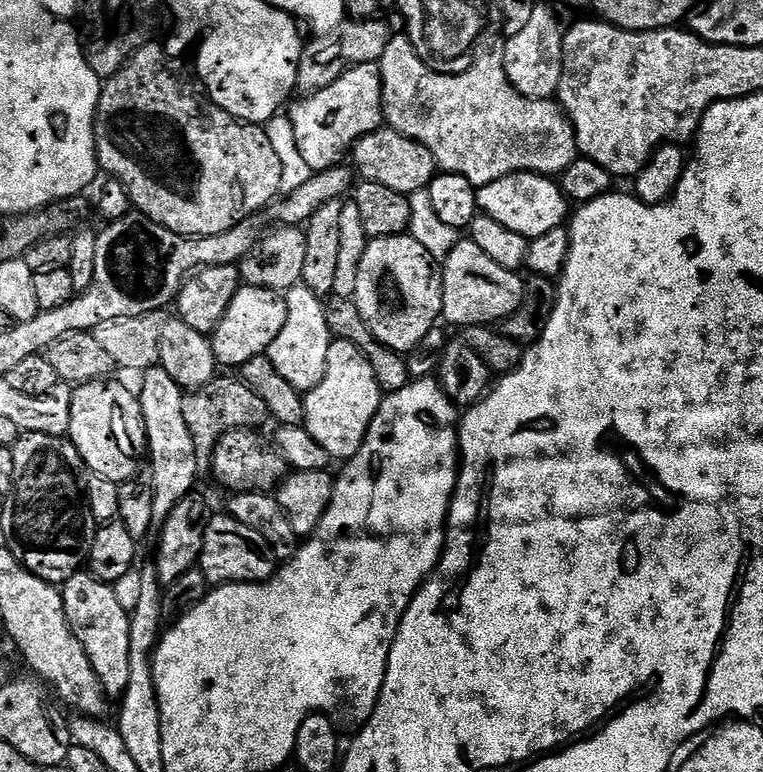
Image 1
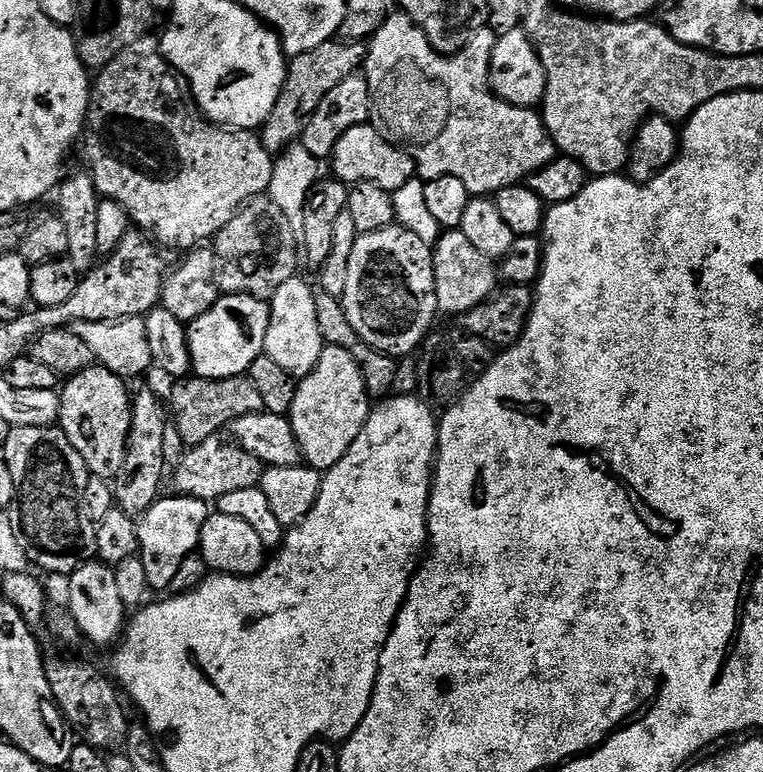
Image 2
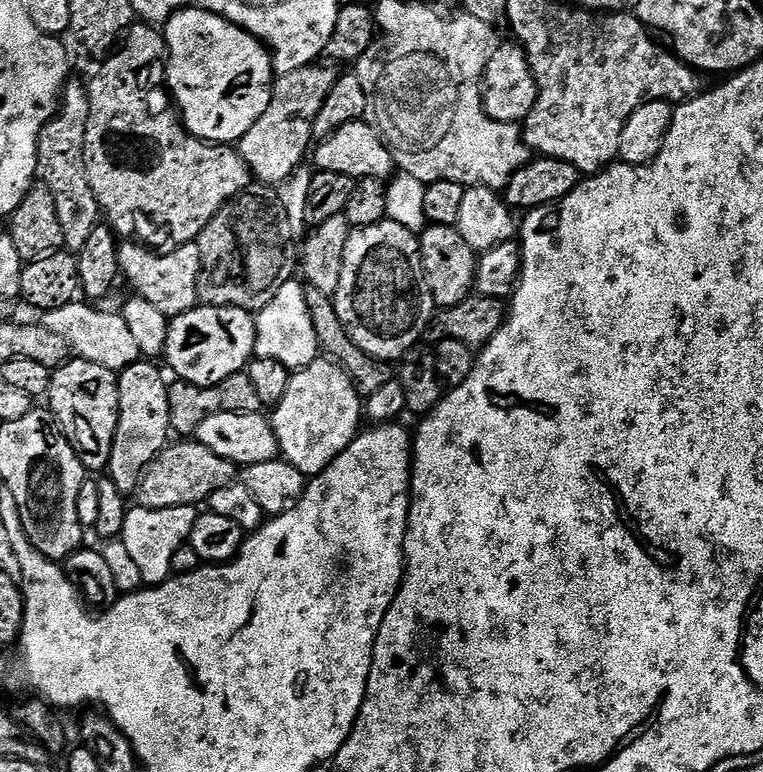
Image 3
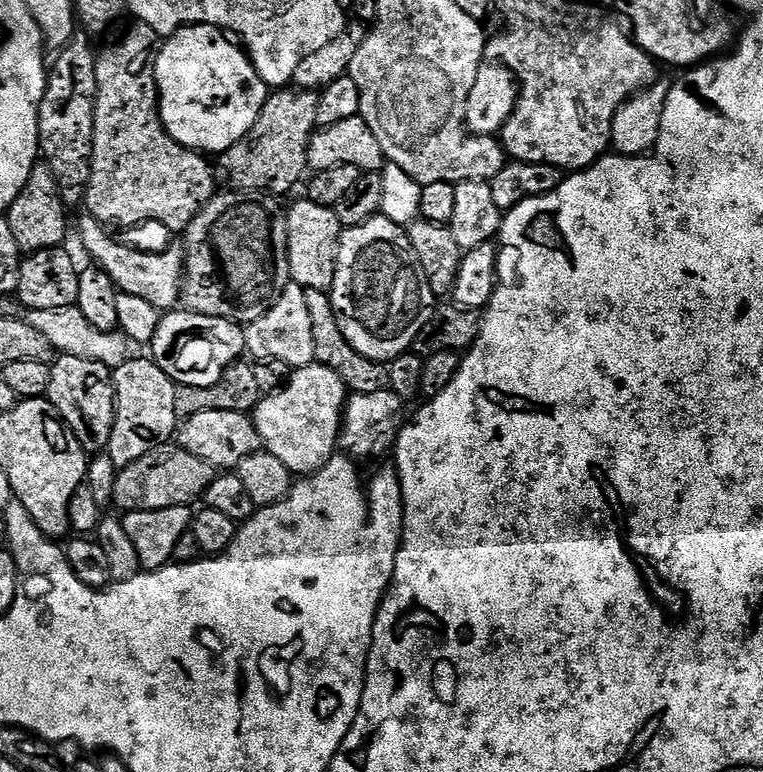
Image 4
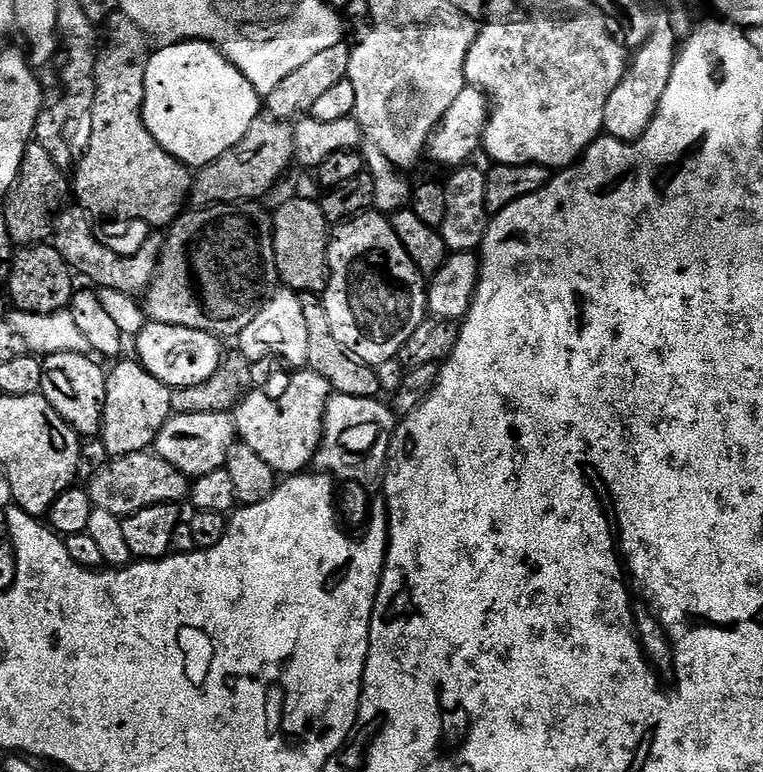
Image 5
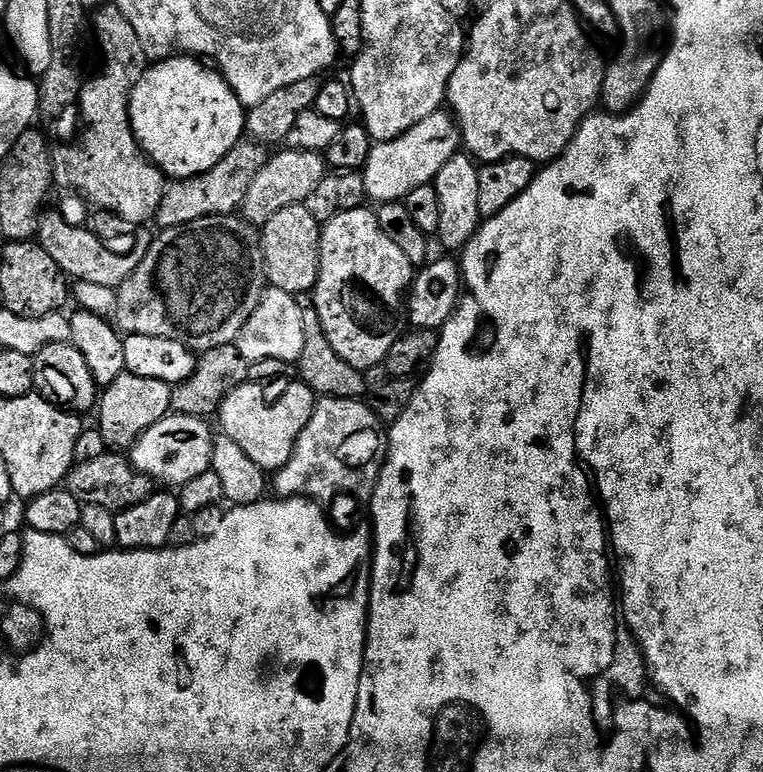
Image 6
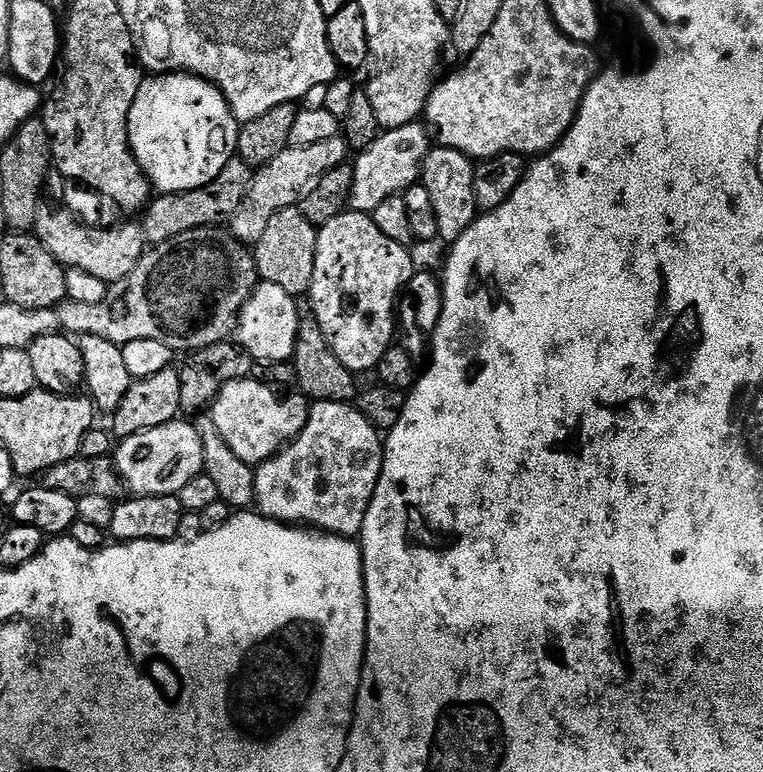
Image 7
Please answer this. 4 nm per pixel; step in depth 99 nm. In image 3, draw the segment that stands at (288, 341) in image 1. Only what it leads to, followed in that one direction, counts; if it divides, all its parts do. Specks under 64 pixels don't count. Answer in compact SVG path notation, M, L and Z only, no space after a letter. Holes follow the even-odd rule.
M285 279L265 308L256 316L256 356L268 356L289 370L310 366L321 355L320 339L306 302L305 285L299 279Z

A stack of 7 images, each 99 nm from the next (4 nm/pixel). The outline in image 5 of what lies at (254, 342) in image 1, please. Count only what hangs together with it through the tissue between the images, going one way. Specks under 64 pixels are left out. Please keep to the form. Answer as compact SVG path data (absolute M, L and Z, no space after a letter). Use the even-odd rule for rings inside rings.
M145 323L143 330L134 338L135 359L146 371L167 384L173 390L191 390L196 384L205 384L218 370L222 359L221 337L211 336L202 330L186 330L186 326L166 326L165 324Z

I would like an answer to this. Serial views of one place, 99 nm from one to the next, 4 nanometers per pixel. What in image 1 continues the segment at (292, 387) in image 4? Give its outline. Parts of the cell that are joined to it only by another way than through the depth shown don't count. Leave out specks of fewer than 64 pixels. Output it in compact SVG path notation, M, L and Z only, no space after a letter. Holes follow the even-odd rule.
M333 339L330 350L326 354L326 374L322 382L318 382L318 386L311 388L304 396L303 427L308 429L314 442L318 442L332 456L333 461L350 461L364 444L366 434L370 430L370 422L374 422L374 414L378 414L380 409L381 399L382 393L378 386L378 378L374 374L374 366L370 366L362 350L358 350L354 342Z

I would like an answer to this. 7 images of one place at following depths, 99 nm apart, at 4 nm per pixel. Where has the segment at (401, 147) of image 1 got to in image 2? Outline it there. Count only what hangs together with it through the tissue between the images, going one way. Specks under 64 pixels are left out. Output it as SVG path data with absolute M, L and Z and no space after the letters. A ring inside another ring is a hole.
M371 123L359 124L340 135L332 151L330 163L331 175L349 186L369 180L391 193L397 192L417 175L416 164L412 161L411 154L404 151L400 145L392 143L379 127Z

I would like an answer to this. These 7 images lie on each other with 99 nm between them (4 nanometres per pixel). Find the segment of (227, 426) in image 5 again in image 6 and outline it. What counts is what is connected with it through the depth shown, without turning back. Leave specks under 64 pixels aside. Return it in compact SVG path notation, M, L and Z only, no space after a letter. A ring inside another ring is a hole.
M169 414L159 420L150 430L146 430L136 439L130 449L132 467L137 468L144 475L160 486L179 486L198 478L198 474L209 471L214 464L214 432L208 429L209 421L191 414Z

